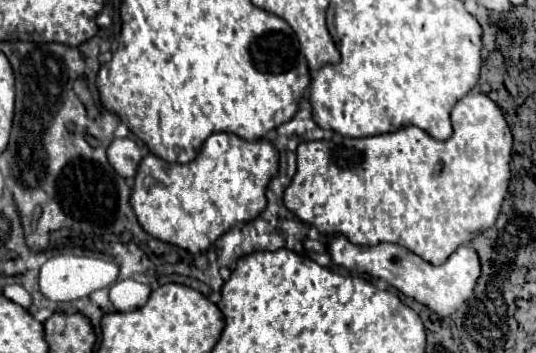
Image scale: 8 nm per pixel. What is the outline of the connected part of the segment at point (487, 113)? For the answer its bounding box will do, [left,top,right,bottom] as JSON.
[284,92,512,264]

